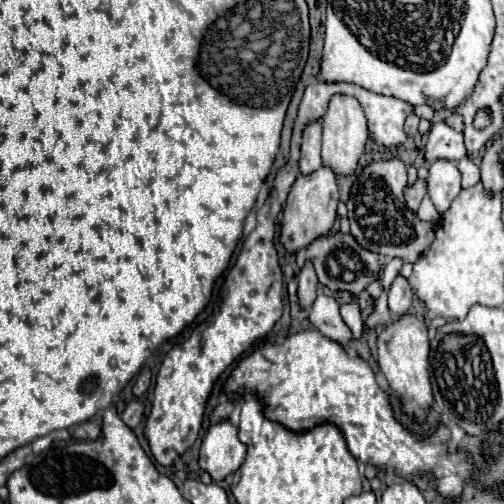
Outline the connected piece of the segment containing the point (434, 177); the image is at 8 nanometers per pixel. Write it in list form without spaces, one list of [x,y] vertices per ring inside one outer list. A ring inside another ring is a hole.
[[[438,160],[428,168],[428,196],[442,214],[460,192],[460,170],[456,162]],[[444,164],[444,166],[438,166]]]

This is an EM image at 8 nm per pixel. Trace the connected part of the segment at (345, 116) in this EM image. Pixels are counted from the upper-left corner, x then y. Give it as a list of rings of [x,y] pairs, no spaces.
[[[336,94],[330,100],[328,112],[322,120],[322,164],[326,168],[330,168],[338,178],[354,174],[358,168],[360,156],[364,152],[366,140],[368,140],[368,128],[366,128],[366,118],[364,118],[362,106],[352,96]]]

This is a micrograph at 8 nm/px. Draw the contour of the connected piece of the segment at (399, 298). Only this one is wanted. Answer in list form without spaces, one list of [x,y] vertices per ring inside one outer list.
[[[398,276],[390,288],[390,294],[388,294],[388,306],[390,306],[394,320],[398,320],[398,316],[404,316],[406,312],[412,310],[412,306],[414,306],[412,300],[414,300],[414,294],[410,290],[408,280]]]

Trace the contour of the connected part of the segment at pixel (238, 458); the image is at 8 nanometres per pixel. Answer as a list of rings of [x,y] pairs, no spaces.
[[[230,422],[214,424],[208,428],[198,464],[206,470],[214,482],[224,480],[228,474],[234,474],[246,458],[246,448],[238,440],[238,430]]]

